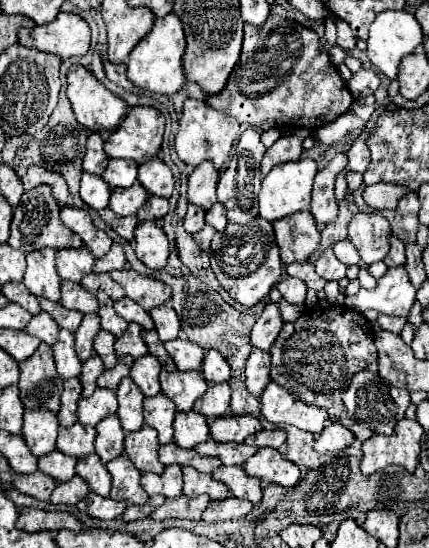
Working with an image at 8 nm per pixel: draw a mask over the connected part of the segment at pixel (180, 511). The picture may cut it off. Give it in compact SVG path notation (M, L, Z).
M197 496L197 498L167 498L163 506L159 506L151 518L153 520L167 520L167 518L187 518L187 520L201 520L203 510L209 506L209 498Z

